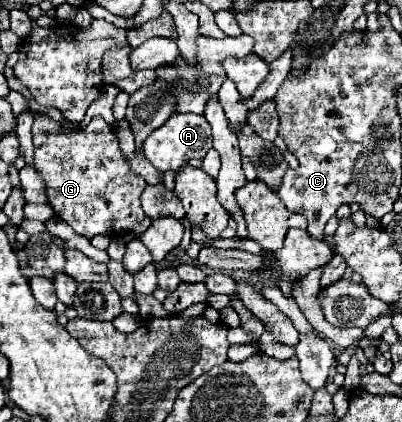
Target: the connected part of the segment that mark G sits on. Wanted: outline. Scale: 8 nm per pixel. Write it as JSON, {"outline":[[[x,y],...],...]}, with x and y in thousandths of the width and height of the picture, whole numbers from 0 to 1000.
{"outline":[[[97,275],[82,289],[82,346],[87,346],[87,398],[112,427],[117,441],[117,469],[122,483],[137,493],[142,512],[162,521],[192,555],[211,564],[231,564],[241,555],[266,555],[266,559],[296,559],[321,545],[331,545],[336,531],[361,521],[356,493],[351,493],[351,455],[361,450],[366,431],[331,412],[296,355],[296,336],[281,322],[276,299],[251,280],[231,280],[216,303],[206,308],[172,308],[152,299],[142,284],[122,275]]]}

